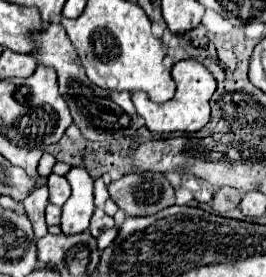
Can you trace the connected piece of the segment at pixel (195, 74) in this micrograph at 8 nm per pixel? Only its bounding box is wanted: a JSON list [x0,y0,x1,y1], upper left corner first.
[133,60,215,132]

